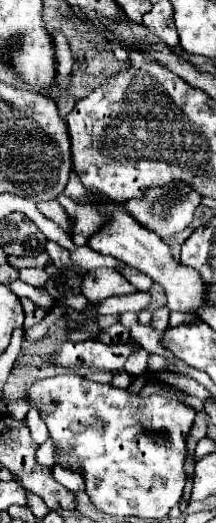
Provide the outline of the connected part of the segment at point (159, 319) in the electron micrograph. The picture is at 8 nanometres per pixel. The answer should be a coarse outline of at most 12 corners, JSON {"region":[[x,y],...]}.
{"region":[[166,307],[154,311],[150,327],[164,331],[170,311]]}

